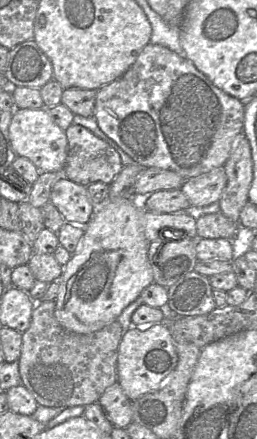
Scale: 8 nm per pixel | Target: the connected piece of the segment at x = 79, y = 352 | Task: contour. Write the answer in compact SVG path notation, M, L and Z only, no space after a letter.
M55 301L36 302L29 328L22 333L21 354L18 360L23 386L38 405L51 408L69 408L96 403L103 392L117 382L118 348L124 330L115 320L101 330L78 334L63 328L55 317Z

